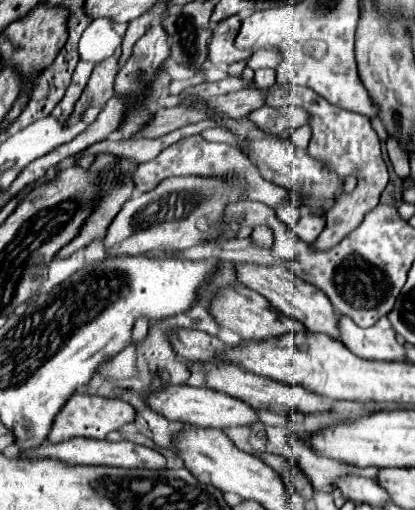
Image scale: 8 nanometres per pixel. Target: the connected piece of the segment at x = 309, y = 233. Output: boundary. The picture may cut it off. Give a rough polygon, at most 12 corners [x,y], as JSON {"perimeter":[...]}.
{"perimeter":[[304,213],[290,229],[302,241],[314,243],[326,221],[315,213]]}

